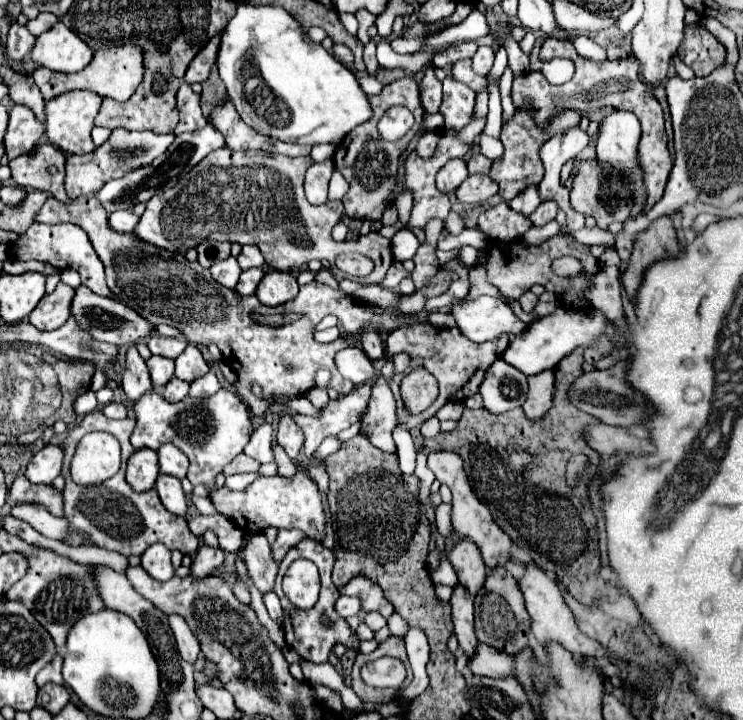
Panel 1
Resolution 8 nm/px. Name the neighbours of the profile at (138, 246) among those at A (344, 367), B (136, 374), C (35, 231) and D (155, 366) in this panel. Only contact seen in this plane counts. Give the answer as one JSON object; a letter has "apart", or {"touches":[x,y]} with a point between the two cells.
{"A":{"touches":[341,374]},"B":"apart","C":{"touches":[90,244]},"D":"apart"}

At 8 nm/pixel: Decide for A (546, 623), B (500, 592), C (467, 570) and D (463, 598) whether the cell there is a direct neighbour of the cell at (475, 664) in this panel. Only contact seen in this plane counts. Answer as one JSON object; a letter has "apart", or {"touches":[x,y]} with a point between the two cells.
{"A":"apart","B":{"touches":[495,648]},"C":"apart","D":{"touches":[474,650]}}

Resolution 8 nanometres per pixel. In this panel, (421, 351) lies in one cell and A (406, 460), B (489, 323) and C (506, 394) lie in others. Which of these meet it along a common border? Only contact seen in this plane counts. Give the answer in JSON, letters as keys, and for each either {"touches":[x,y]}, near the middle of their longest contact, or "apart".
{"A":{"touches":[404,427]},"B":{"touches":[487,340]},"C":{"touches":[491,362]}}

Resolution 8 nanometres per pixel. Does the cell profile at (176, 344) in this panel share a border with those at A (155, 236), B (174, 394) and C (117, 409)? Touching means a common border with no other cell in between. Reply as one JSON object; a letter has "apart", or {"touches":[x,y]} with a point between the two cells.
{"A":"apart","B":"apart","C":"apart"}

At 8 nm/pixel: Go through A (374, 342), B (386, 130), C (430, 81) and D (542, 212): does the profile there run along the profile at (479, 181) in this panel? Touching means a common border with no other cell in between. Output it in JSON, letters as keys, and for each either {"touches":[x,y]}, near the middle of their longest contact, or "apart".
{"A":"apart","B":"apart","C":"apart","D":"apart"}

